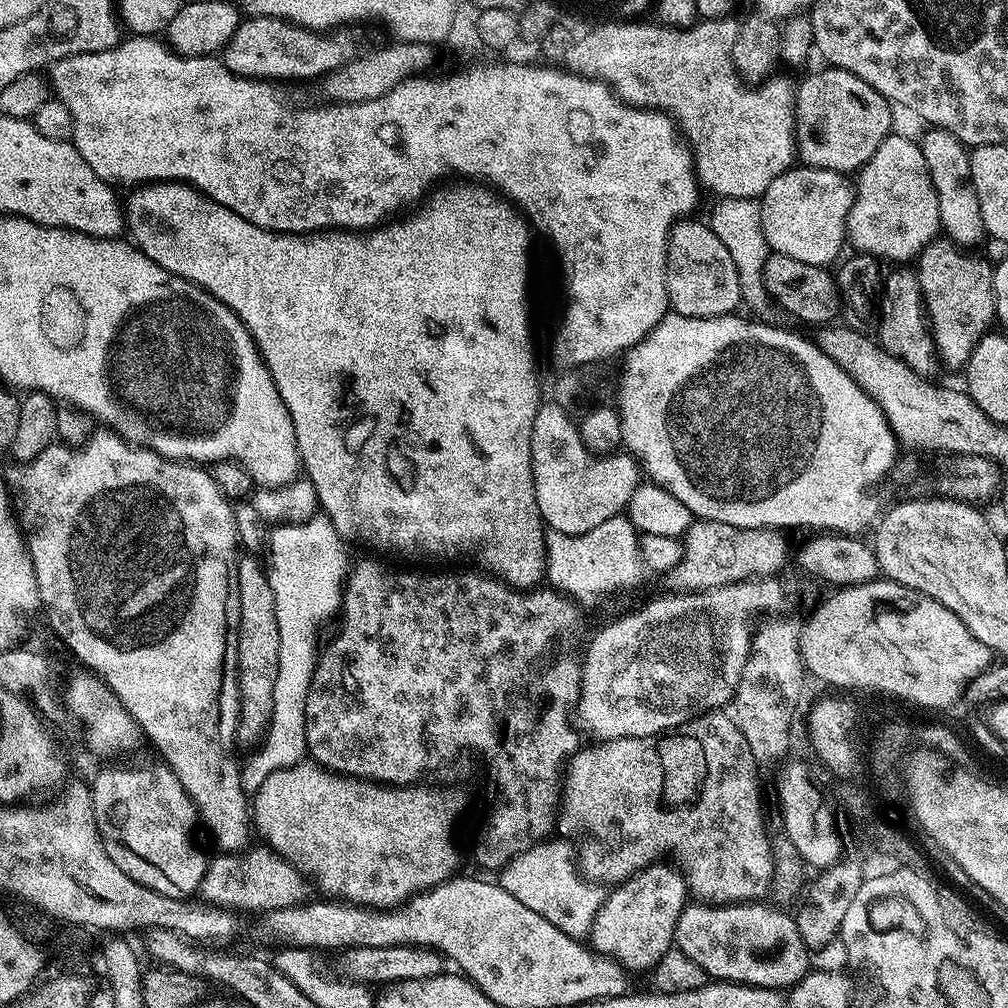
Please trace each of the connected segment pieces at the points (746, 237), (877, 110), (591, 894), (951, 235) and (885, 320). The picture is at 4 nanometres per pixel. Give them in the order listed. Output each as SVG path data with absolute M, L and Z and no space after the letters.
M725 197L712 214L710 226L734 260L738 270L740 301L743 309L759 324L772 327L783 323L784 314L770 298L764 280L764 264L770 255L770 249L761 230L761 208L759 203L748 199L730 199Z
M831 66L821 69L799 81L796 89L796 151L809 168L852 174L864 167L893 131L894 108L858 74Z
M552 843L536 844L510 861L507 868L499 873L498 883L507 892L514 894L522 906L530 906L530 910L534 910L534 914L542 914L546 922L554 922L562 934L587 937L598 910L604 905L605 889L599 883L585 879L577 861L568 857L567 850Z
M945 128L927 129L924 137L919 137L918 143L922 150L922 158L926 158L926 170L930 170L930 182L934 182L934 194L938 194L938 218L943 235L961 246L976 246L980 239L985 239L986 233L982 222L982 210L978 206L978 190L974 190L974 182L970 174L969 149Z
M904 266L897 268L900 269L897 272L890 273L884 280L884 293L880 296L880 338L878 337L878 344L884 352L905 363L910 370L916 372L921 378L928 378L932 376L931 372L935 370L936 362L938 364L938 351L924 310L924 295L920 292L920 283L915 271L908 269L907 272L904 269L907 267Z

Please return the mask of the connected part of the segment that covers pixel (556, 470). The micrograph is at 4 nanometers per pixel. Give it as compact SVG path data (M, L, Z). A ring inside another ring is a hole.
M555 402L541 403L534 414L534 426L530 434L532 469L534 470L534 494L540 517L551 530L562 534L582 535L607 519L621 515L631 502L631 496L642 483L642 468L635 456L617 450L611 454L591 452L582 442L577 421Z

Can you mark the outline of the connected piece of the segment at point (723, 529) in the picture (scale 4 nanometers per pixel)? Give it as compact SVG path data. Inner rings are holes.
M713 520L691 521L688 533L682 536L684 560L670 573L680 590L696 591L723 584L738 584L742 580L773 577L784 563L789 563L790 546L784 542L775 528L739 528L726 526Z

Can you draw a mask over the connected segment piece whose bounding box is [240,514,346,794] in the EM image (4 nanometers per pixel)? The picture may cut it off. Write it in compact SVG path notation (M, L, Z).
M323 514L311 516L300 524L281 524L271 529L266 540L266 571L270 578L270 590L274 590L274 614L278 620L278 679L274 682L274 708L268 727L259 741L260 749L247 761L243 761L240 777L244 783L244 791L255 794L266 778L282 771L283 768L293 768L301 763L306 756L306 730L304 715L306 714L306 694L308 683L316 669L318 646L314 644L314 628L316 622L339 609L342 599L342 587L346 579L346 564L344 568L345 541L334 530L334 522Z

